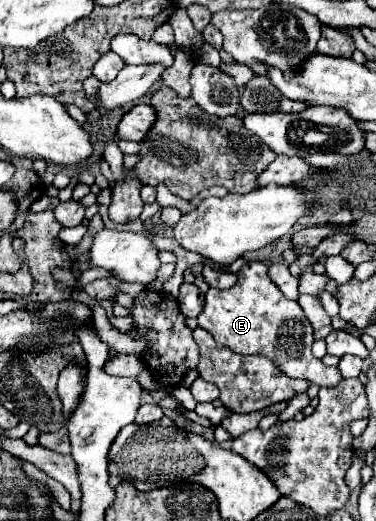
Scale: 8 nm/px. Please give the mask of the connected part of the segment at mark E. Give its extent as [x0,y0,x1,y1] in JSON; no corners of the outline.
[197,262,343,388]

